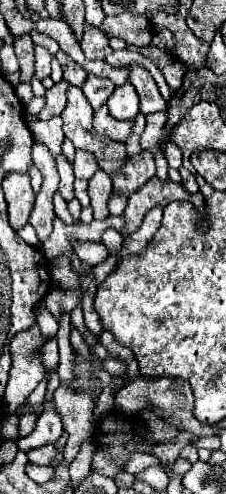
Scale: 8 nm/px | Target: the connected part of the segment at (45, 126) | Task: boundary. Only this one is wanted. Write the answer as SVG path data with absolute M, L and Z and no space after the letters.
M52 117L50 121L34 121L28 127L36 143L44 143L52 151L54 157L60 155L60 145L62 145L62 119L60 117Z

